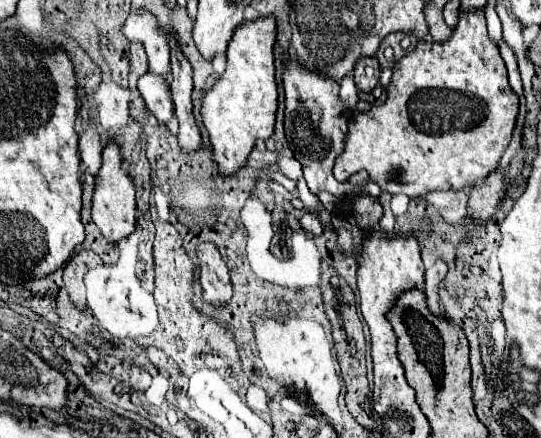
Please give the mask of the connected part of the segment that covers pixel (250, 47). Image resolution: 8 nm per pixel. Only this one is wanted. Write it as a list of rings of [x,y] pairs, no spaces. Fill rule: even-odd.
[[[258,17],[244,21],[234,29],[228,43],[228,65],[220,81],[202,99],[202,119],[210,133],[214,161],[222,175],[238,171],[246,165],[246,157],[258,137],[268,139],[274,133],[278,87],[274,77],[274,45],[276,45],[276,17]]]

